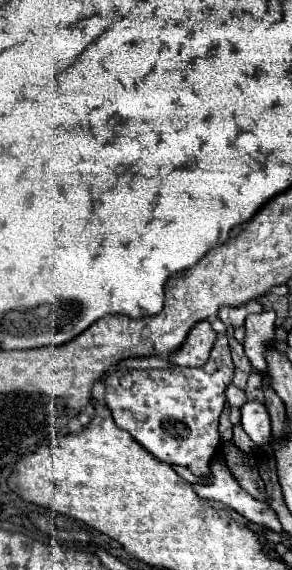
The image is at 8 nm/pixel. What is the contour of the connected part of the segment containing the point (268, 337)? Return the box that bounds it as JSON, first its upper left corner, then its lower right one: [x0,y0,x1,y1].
[242,311,276,371]

